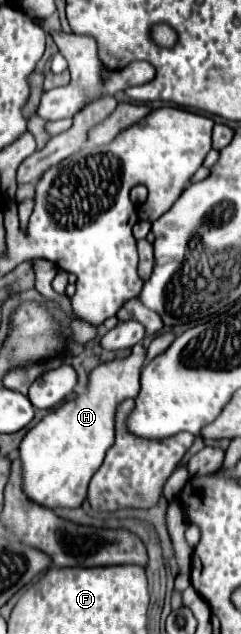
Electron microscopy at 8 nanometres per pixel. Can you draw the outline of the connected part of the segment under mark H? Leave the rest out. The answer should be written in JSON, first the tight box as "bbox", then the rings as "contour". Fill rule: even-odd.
{"bbox":[20,345,146,509],"contour":[[[134,345],[128,357],[100,363],[90,373],[84,395],[76,395],[72,401],[50,411],[36,427],[32,427],[26,433],[20,445],[20,459],[24,465],[24,491],[32,501],[46,505],[50,509],[82,505],[92,475],[102,465],[106,451],[114,445],[114,415],[116,415],[118,405],[126,399],[134,399],[140,393],[140,371],[144,367],[144,361],[146,361],[146,349],[142,345]]]}

